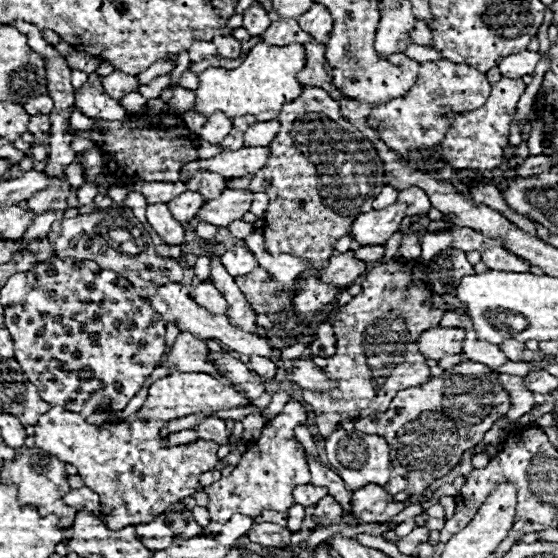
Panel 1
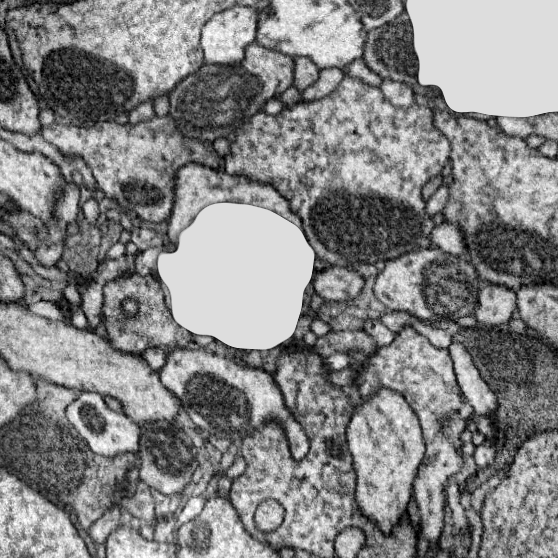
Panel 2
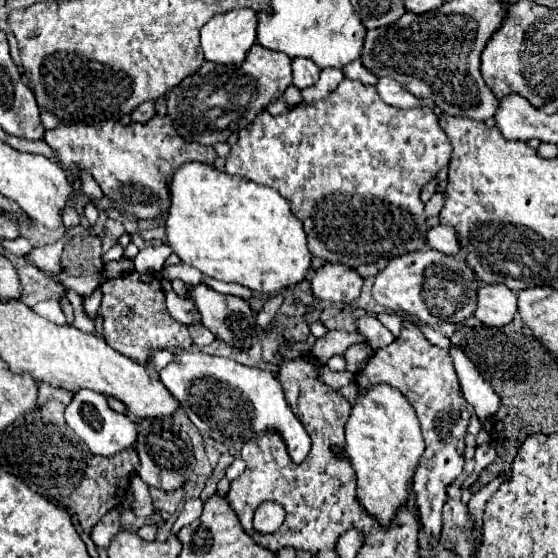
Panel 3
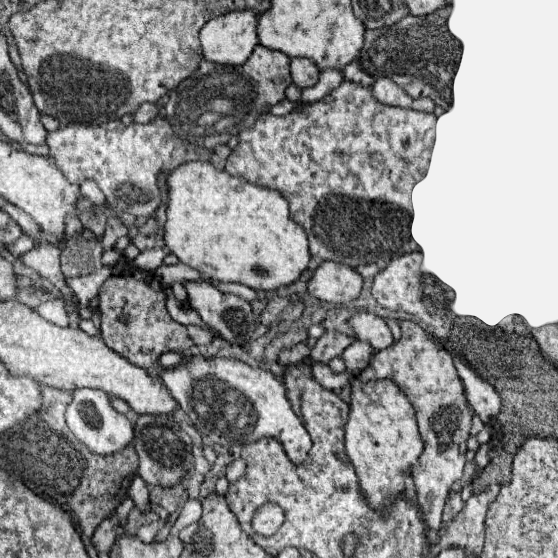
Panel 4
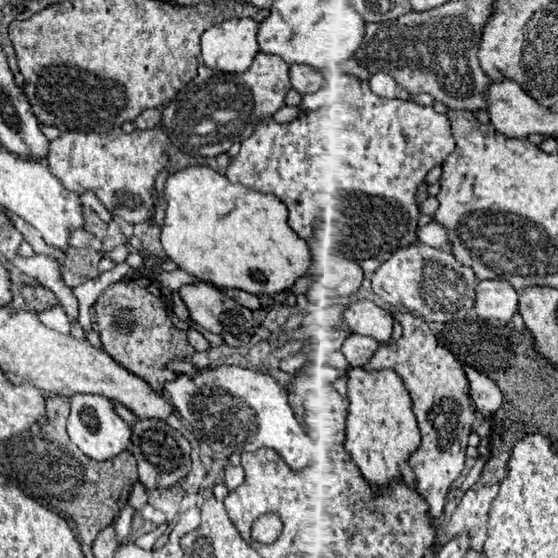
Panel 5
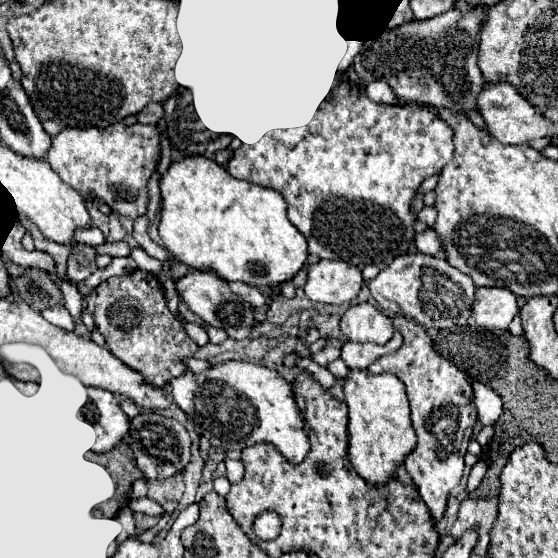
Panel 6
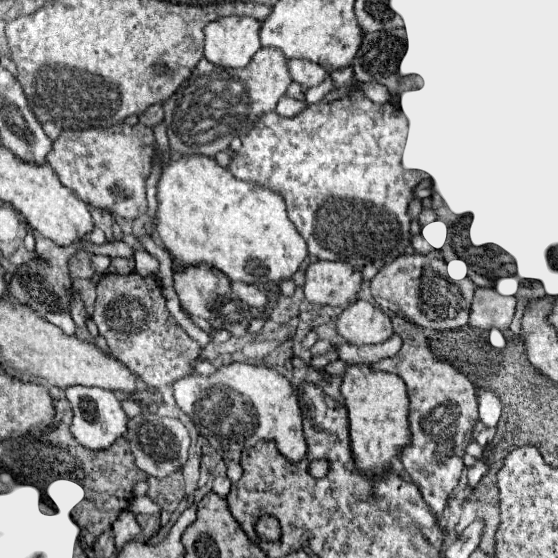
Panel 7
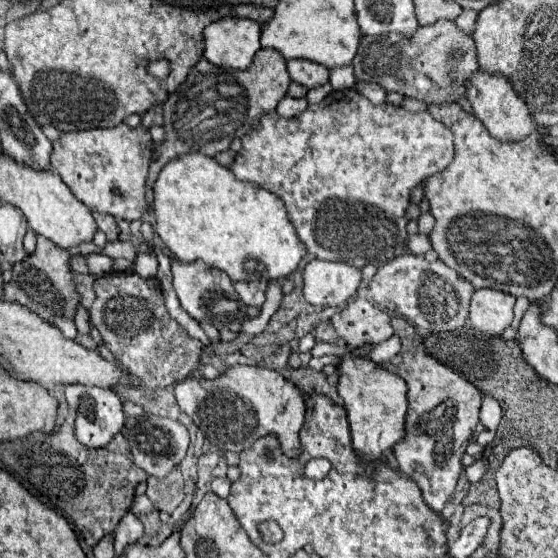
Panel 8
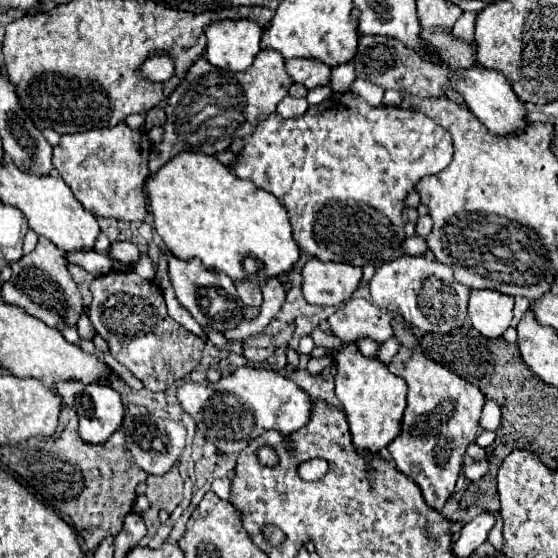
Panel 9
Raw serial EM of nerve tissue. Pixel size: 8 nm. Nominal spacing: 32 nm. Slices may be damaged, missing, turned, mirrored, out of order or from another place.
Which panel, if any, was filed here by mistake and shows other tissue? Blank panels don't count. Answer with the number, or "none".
1

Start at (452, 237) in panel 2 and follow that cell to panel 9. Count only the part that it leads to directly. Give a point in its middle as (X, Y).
(415, 246)

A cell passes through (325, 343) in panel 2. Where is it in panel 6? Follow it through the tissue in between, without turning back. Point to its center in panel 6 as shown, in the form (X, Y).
(332, 351)

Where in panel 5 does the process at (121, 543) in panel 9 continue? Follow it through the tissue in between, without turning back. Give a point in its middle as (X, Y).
(124, 519)

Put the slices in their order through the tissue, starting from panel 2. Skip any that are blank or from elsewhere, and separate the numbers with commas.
2, 3, 4, 5, 6, 7, 8, 9

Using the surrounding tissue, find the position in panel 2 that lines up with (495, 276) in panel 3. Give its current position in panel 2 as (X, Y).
(495, 276)

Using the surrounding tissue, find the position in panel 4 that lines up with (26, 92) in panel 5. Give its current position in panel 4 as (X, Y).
(26, 86)

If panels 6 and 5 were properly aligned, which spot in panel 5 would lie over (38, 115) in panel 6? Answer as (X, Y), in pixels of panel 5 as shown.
(38, 121)

